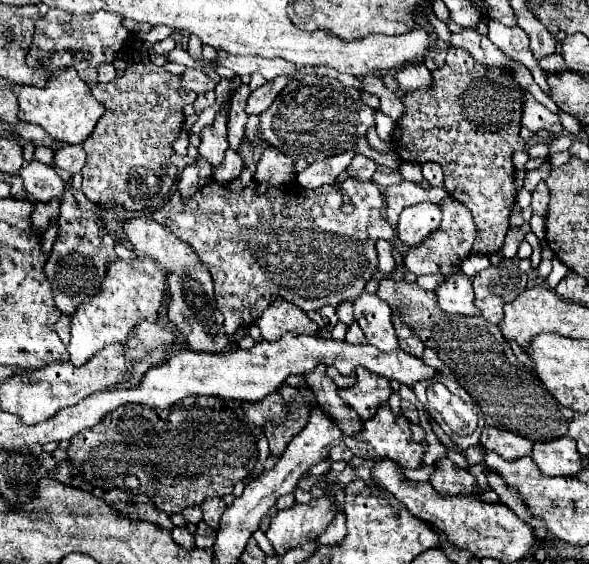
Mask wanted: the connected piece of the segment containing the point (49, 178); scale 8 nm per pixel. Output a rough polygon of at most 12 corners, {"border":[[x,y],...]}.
{"border":[[24,162],[24,188],[38,202],[62,198],[66,182],[54,168]]}

